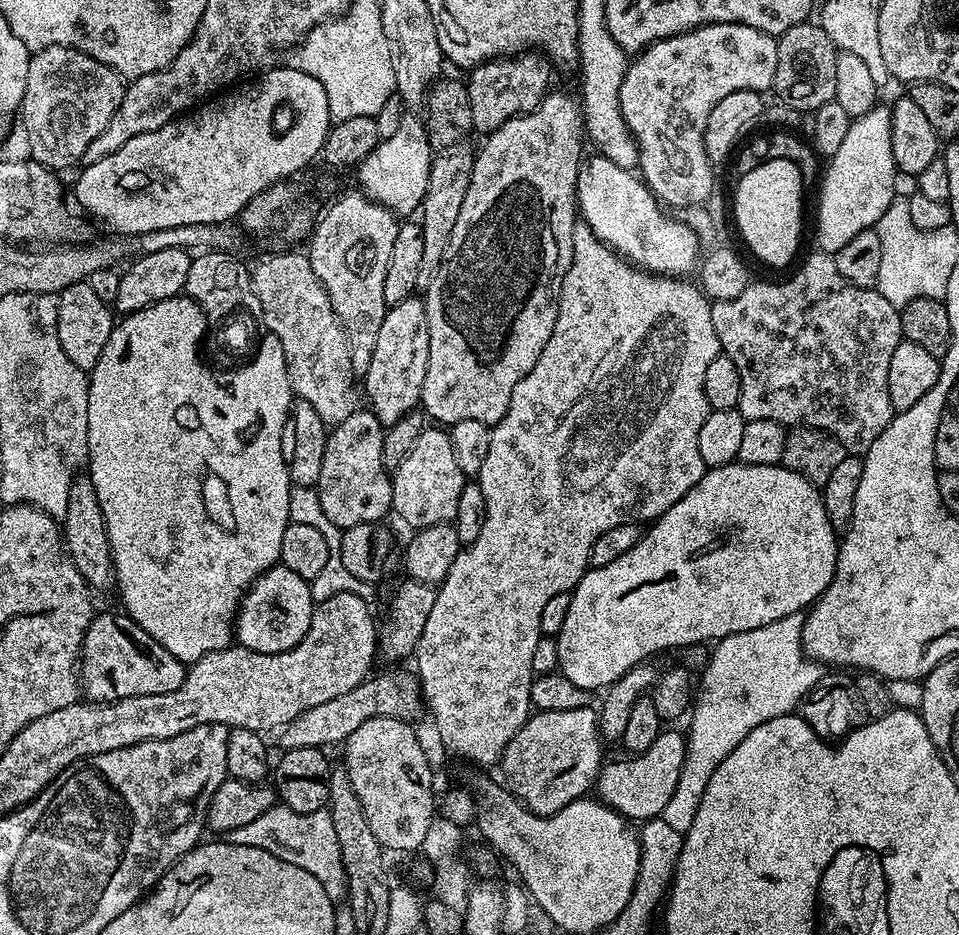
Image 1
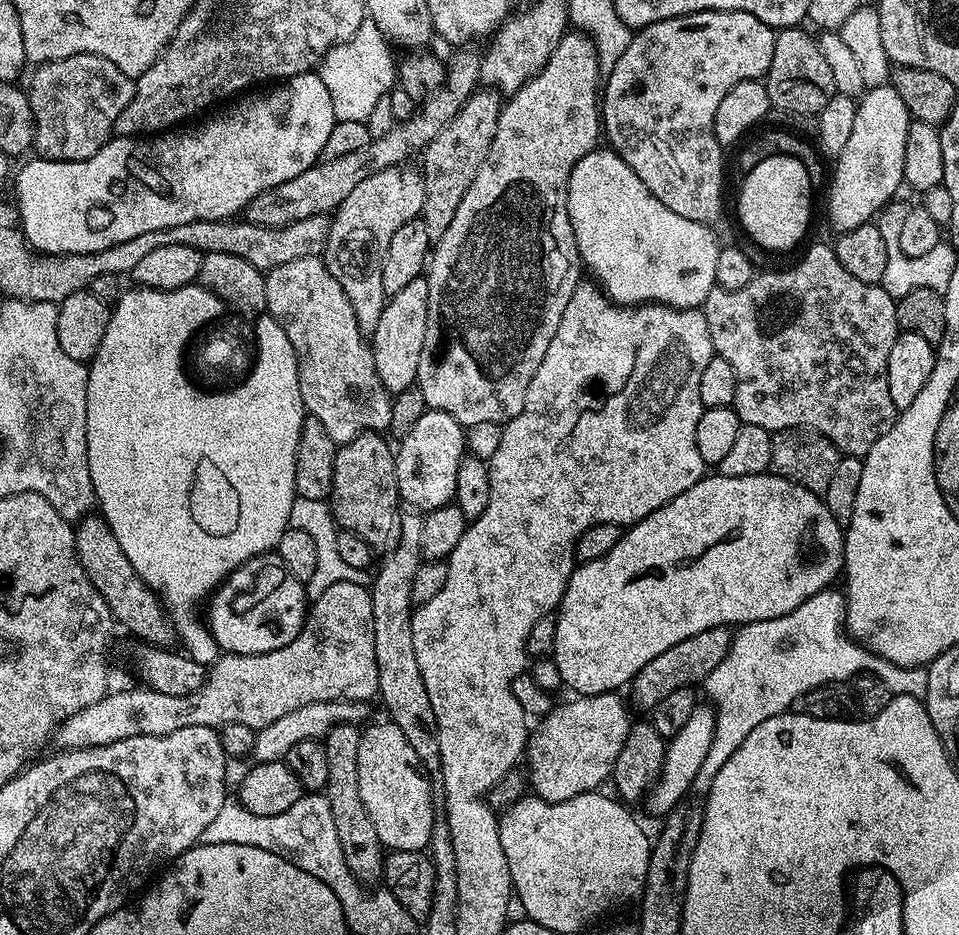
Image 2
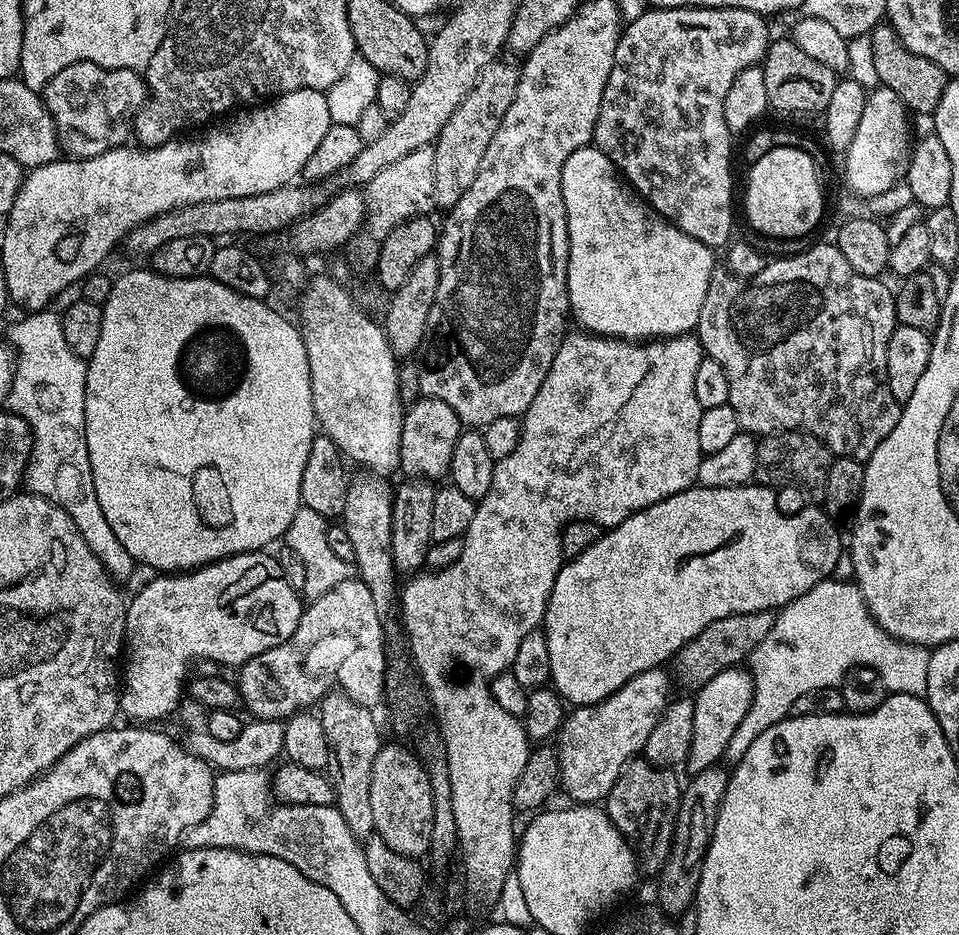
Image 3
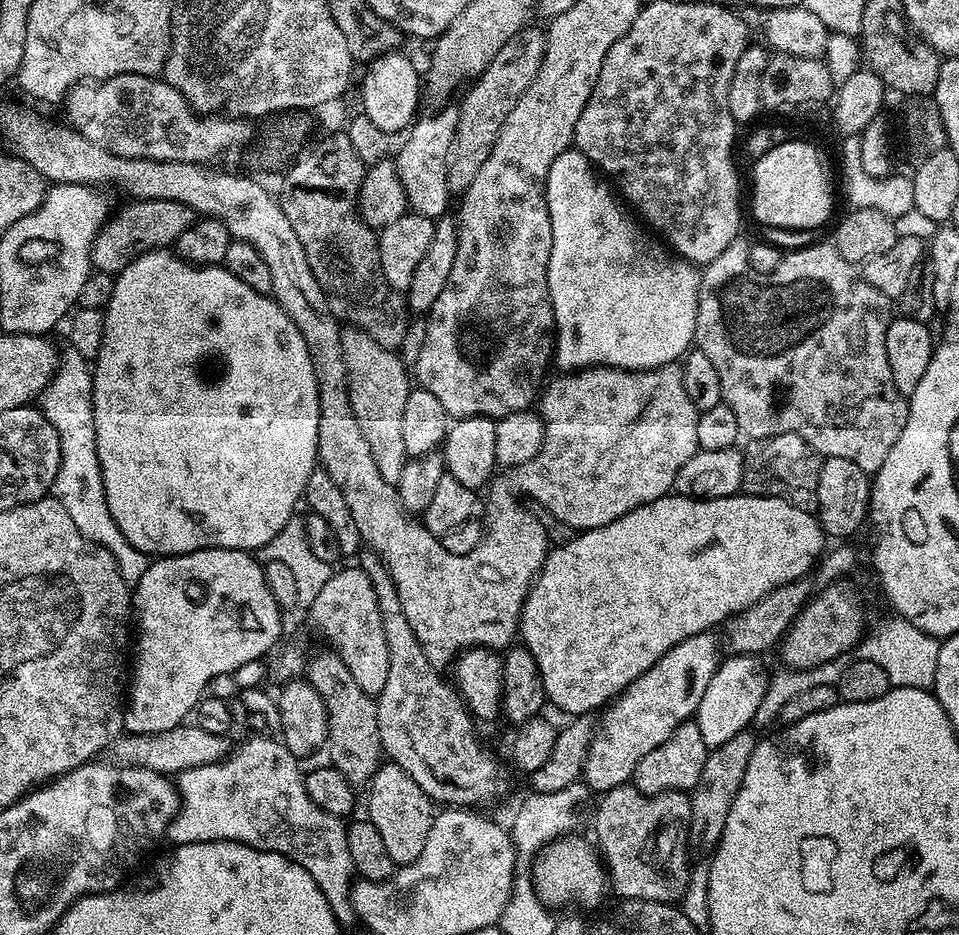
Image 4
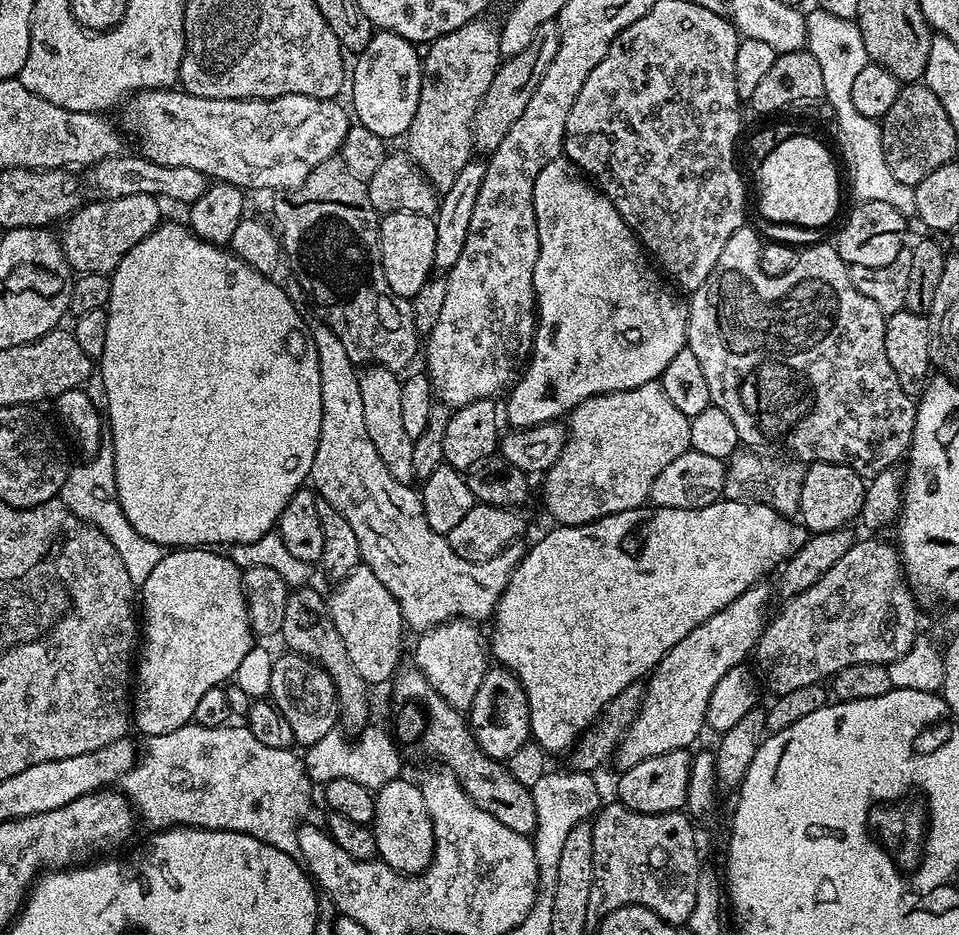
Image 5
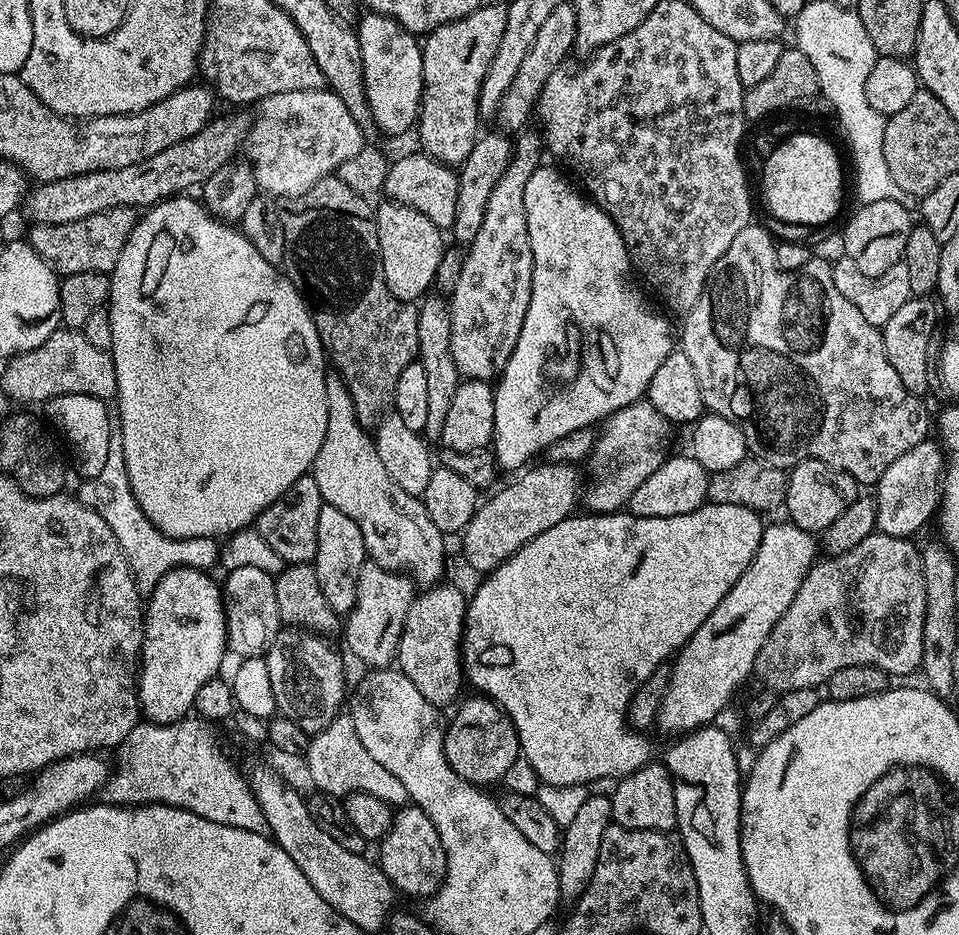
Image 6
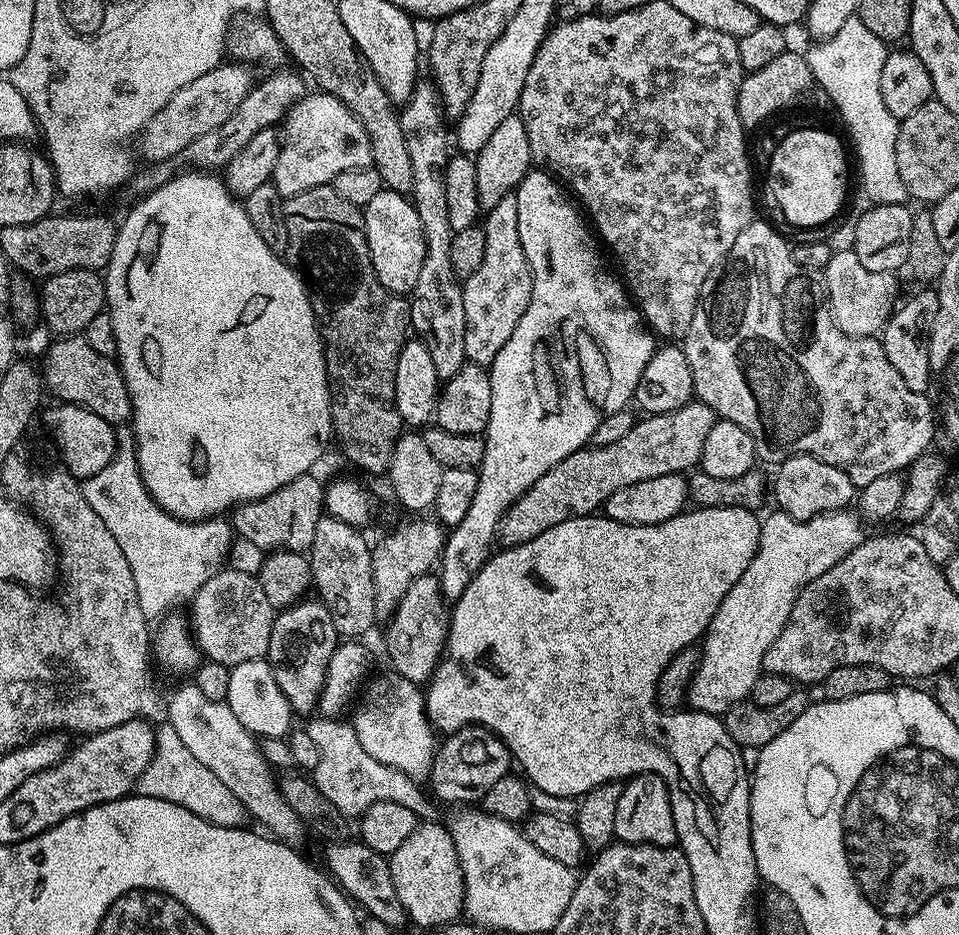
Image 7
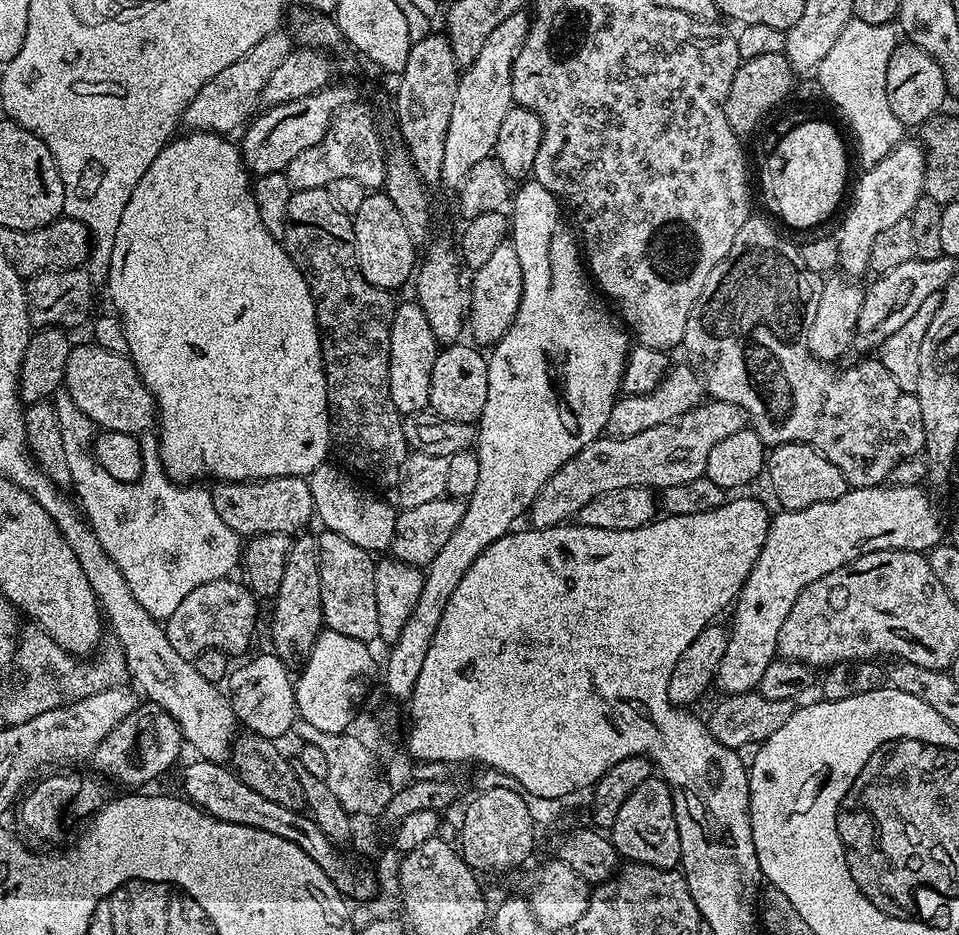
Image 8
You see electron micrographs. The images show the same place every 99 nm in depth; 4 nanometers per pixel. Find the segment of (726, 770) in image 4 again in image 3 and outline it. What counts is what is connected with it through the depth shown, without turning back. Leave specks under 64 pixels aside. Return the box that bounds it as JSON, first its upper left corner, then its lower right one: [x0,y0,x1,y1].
[655,767,729,918]

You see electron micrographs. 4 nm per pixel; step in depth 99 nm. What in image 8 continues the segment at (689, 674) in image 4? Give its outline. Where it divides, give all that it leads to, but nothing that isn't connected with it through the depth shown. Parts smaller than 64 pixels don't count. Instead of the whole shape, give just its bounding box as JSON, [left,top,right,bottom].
[715,484,941,694]

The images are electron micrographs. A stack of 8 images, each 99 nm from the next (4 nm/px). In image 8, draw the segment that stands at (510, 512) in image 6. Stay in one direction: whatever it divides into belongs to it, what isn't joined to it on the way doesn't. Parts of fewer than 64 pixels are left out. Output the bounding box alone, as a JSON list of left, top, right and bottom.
[530,399,747,528]

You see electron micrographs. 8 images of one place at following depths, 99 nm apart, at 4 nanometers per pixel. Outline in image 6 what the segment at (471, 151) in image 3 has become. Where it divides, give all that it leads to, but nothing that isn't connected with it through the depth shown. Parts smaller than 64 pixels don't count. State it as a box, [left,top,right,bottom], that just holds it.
[494,2,578,134]

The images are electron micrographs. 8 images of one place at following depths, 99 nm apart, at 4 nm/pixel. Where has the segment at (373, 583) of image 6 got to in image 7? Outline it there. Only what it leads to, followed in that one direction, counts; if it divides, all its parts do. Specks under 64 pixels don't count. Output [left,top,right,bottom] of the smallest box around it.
[372,518,446,614]

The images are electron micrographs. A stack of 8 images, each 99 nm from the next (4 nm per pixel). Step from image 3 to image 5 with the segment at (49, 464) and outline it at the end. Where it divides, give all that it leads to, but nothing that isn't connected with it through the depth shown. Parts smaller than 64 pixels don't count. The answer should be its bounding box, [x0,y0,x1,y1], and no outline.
[58,446,166,586]

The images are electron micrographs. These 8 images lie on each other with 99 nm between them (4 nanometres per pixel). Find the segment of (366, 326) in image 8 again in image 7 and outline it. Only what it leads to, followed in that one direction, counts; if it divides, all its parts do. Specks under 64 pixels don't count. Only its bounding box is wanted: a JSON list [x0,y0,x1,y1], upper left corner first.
[282,185,410,473]

